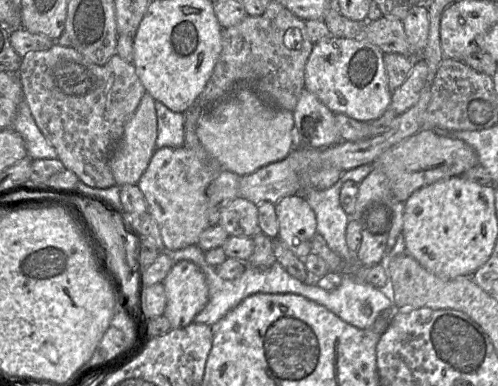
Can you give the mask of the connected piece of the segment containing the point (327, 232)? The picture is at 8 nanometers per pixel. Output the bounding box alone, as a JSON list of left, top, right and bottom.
[300,181,355,263]

